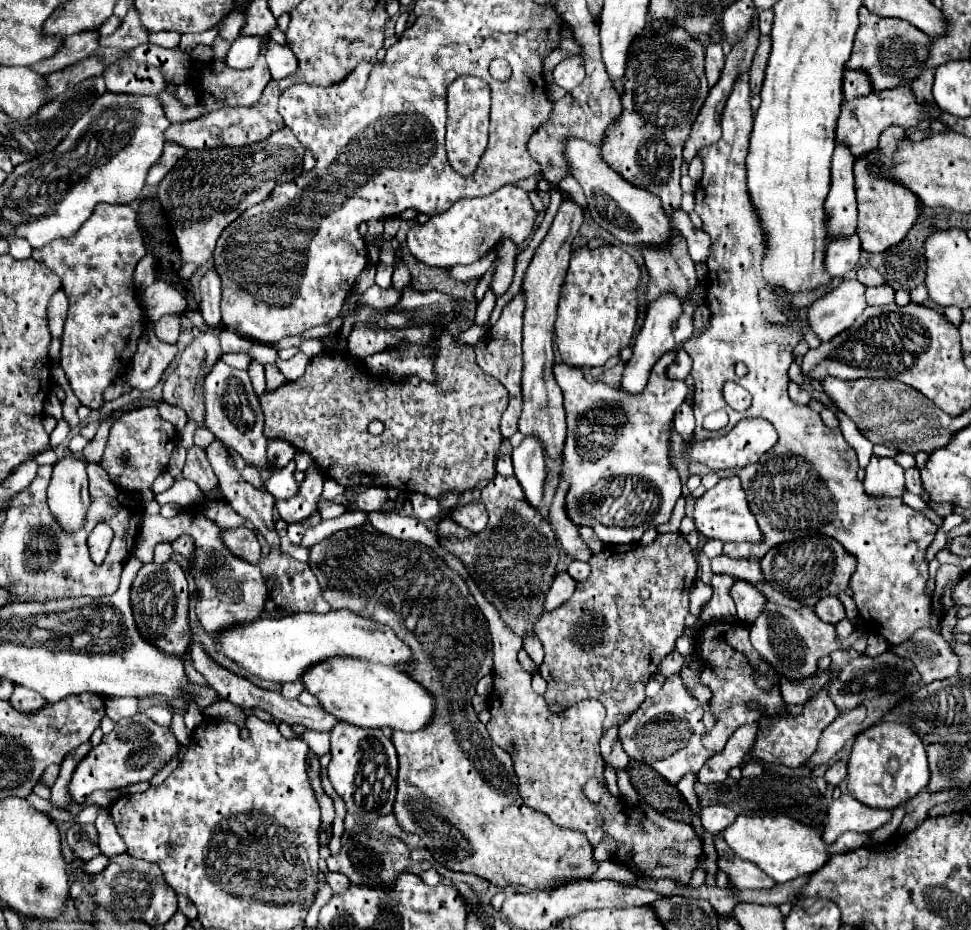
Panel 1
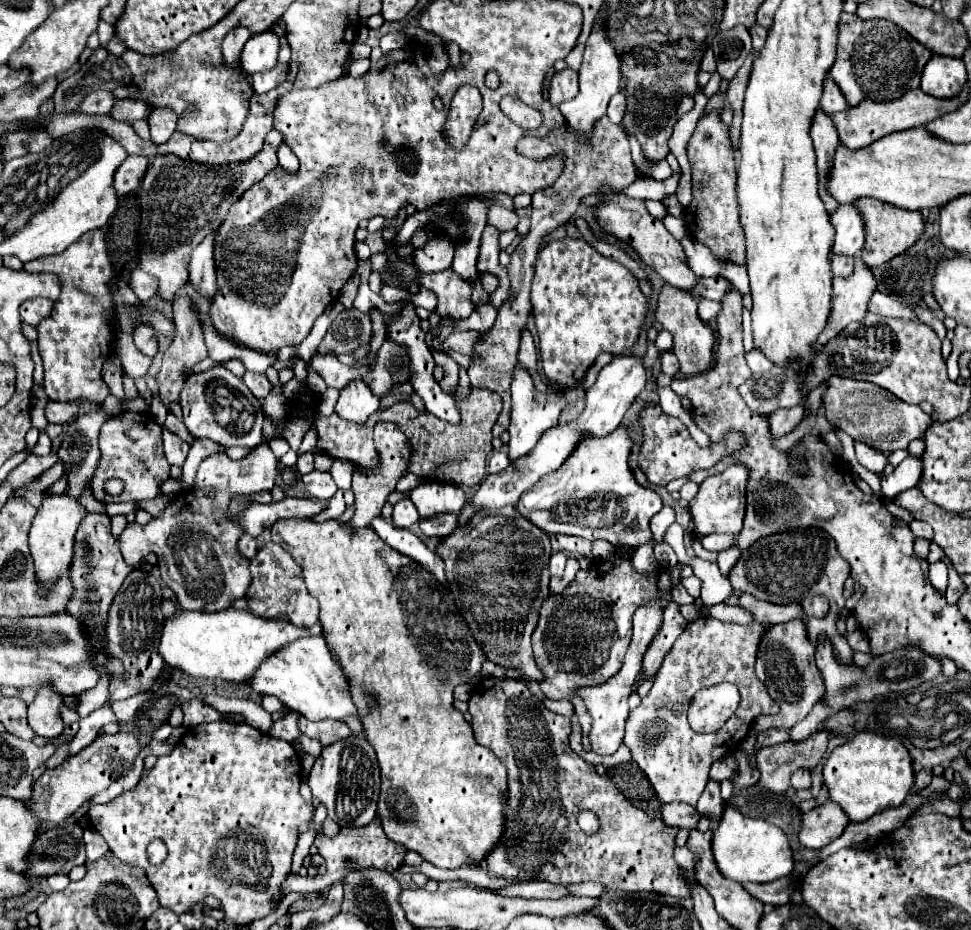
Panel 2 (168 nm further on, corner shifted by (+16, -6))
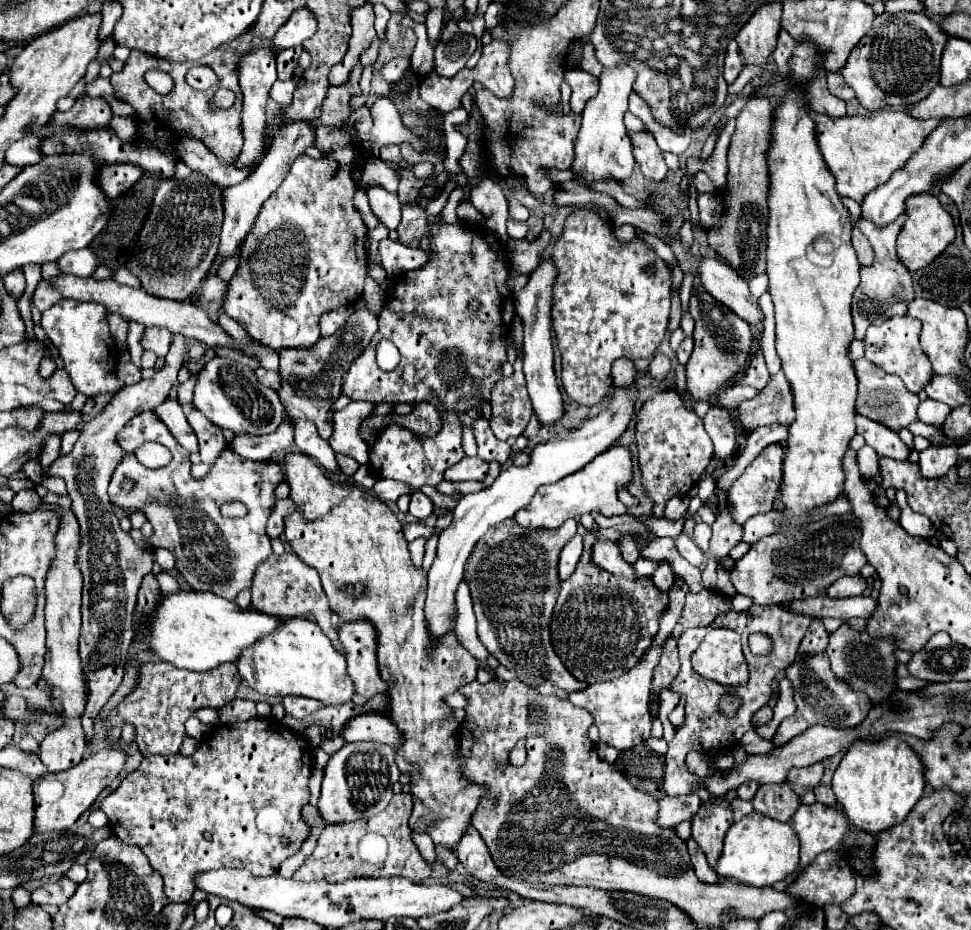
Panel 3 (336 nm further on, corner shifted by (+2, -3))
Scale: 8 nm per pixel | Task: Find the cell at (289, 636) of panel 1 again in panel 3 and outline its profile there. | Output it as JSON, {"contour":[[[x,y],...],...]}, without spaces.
{"contour":[[[182,590],[172,596],[164,596],[158,604],[148,628],[152,636],[148,646],[164,662],[174,664],[176,668],[206,672],[224,662],[238,662],[242,648],[254,644],[262,636],[274,632],[282,620],[258,610],[244,610],[236,602],[214,596],[212,592],[194,592]]]}

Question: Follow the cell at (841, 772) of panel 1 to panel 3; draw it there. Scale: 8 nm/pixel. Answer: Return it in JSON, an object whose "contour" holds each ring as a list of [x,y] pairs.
{"contour":[[[816,762],[816,764],[806,766],[806,768],[792,768],[786,782],[792,784],[792,786],[816,788],[822,780],[822,774],[824,774],[824,766],[822,766],[822,762]]]}

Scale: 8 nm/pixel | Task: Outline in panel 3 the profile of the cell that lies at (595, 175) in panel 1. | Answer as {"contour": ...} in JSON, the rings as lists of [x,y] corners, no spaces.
{"contour":[[[700,258],[696,278],[704,292],[734,310],[742,320],[748,324],[762,322],[758,300],[750,296],[748,282],[740,278],[738,272],[734,272],[734,268],[730,268],[724,260]]]}

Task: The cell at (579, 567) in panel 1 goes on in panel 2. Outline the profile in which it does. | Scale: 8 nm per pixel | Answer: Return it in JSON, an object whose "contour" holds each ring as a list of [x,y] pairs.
{"contour":[[[556,551],[550,557],[550,575],[562,575],[564,573],[564,565],[566,565],[566,555],[562,551]]]}

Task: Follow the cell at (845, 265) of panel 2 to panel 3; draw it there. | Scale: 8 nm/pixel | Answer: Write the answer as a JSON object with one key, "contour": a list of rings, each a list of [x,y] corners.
{"contour":[[[854,228],[854,232],[852,232],[852,246],[854,246],[856,254],[858,254],[860,266],[870,266],[872,260],[874,260],[874,252],[872,252],[870,242],[866,240],[866,236],[858,228]]]}

